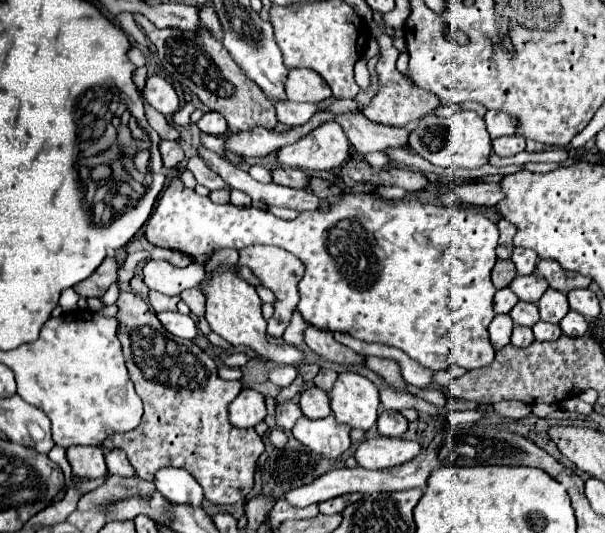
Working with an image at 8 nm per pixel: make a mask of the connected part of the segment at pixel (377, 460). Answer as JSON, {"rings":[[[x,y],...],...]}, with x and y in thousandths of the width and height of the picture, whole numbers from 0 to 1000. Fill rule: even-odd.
{"rings":[[[623,820],[607,824],[587,846],[587,861],[600,880],[640,880],[656,876],[696,850],[696,835],[673,824]]]}

